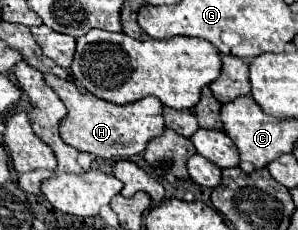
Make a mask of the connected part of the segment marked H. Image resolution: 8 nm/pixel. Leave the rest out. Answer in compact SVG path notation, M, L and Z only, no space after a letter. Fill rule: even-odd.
M53 74L45 76L45 82L59 94L59 98L63 100L63 104L69 110L69 114L63 120L63 126L59 130L63 134L63 140L81 152L89 152L89 154L95 154L105 160L131 158L131 156L141 154L147 148L147 144L153 138L161 136L165 130L163 104L155 96L147 96L141 102L133 102L131 106L119 106L119 104L111 104L107 100L99 100L97 96L83 90L75 82L61 80Z

